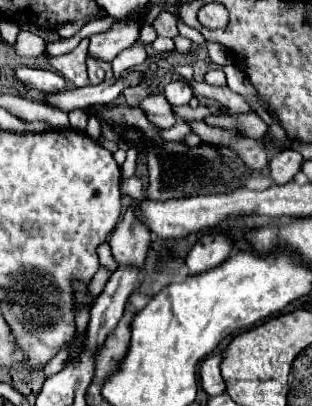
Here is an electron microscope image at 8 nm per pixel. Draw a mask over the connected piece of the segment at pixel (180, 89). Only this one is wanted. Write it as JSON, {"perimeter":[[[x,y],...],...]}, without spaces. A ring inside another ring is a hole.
{"perimeter":[[[171,81],[169,85],[163,87],[163,93],[165,93],[165,99],[173,105],[173,107],[179,107],[179,105],[187,105],[193,97],[191,93],[191,87],[185,83],[185,81]]]}

